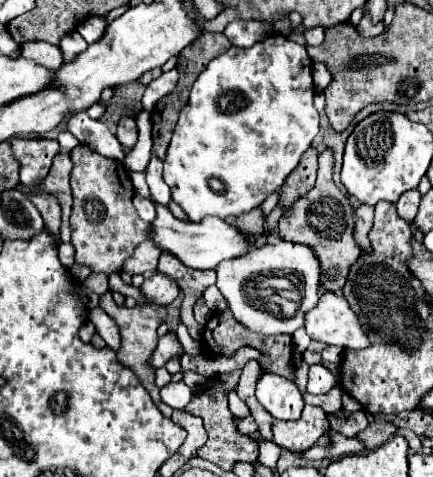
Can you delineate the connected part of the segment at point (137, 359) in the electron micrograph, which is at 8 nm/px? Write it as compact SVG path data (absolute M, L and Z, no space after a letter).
M106 292L104 296L100 296L100 308L118 324L120 328L120 336L122 336L122 346L118 350L118 362L122 362L122 366L130 366L130 370L134 370L134 374L138 374L138 378L142 380L144 388L148 390L148 394L152 396L156 408L166 416L170 418L172 416L172 408L166 406L162 400L160 400L160 388L154 384L154 370L148 366L148 358L152 356L154 348L152 346L152 336L156 336L156 330L162 322L166 322L166 308L158 308L158 306L152 306L152 304L136 304L134 308L126 308L126 306L118 306L114 300L112 300L112 294Z

